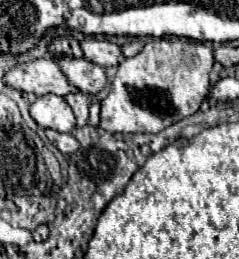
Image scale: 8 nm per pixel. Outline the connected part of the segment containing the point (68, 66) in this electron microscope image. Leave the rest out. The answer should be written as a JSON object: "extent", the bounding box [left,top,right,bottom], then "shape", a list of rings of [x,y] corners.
{"extent":[52,57,106,95],"shape":[[[52,57],[52,61],[60,65],[68,83],[76,85],[76,89],[84,95],[96,95],[106,83],[104,67],[90,63],[84,57]]]}

